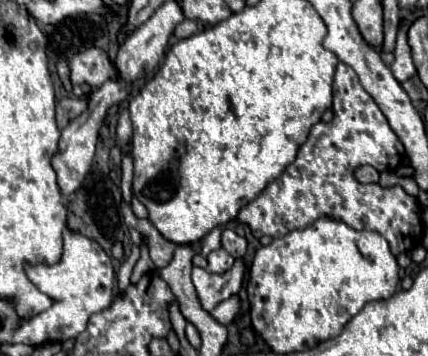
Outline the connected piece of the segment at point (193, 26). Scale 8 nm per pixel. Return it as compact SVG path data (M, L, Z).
M185 18L185 20L175 28L173 34L181 40L181 38L189 38L189 36L193 36L197 30L199 30L199 24L197 24L195 20L187 20L187 18Z

